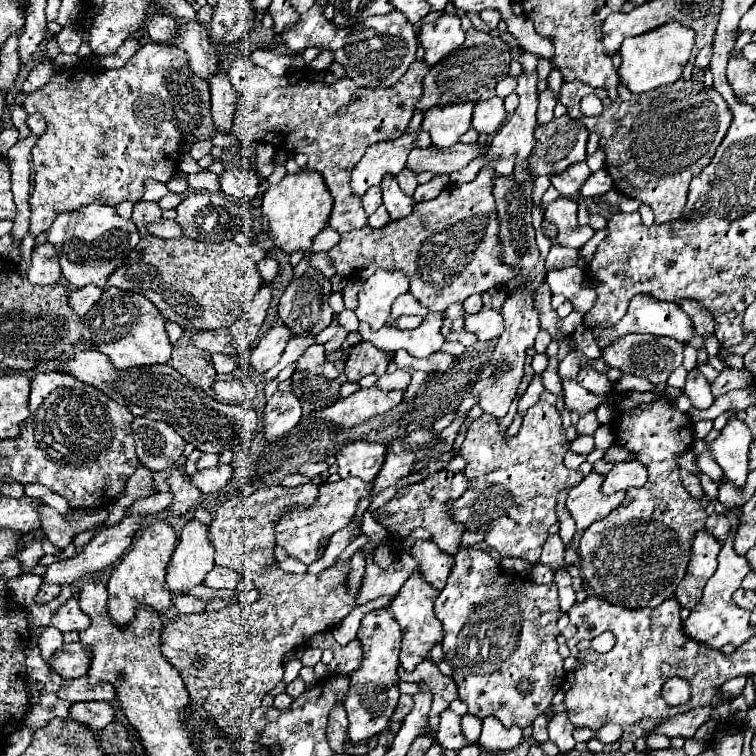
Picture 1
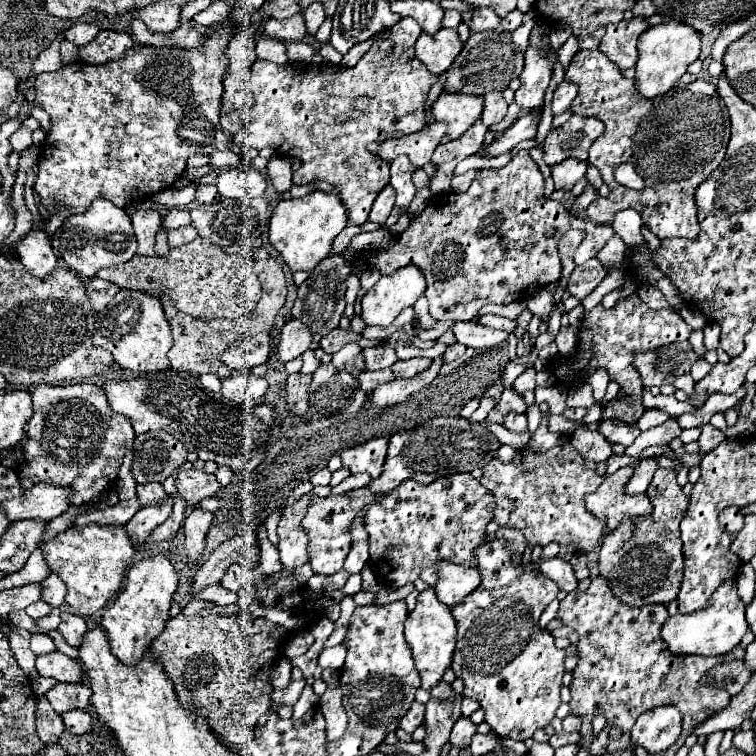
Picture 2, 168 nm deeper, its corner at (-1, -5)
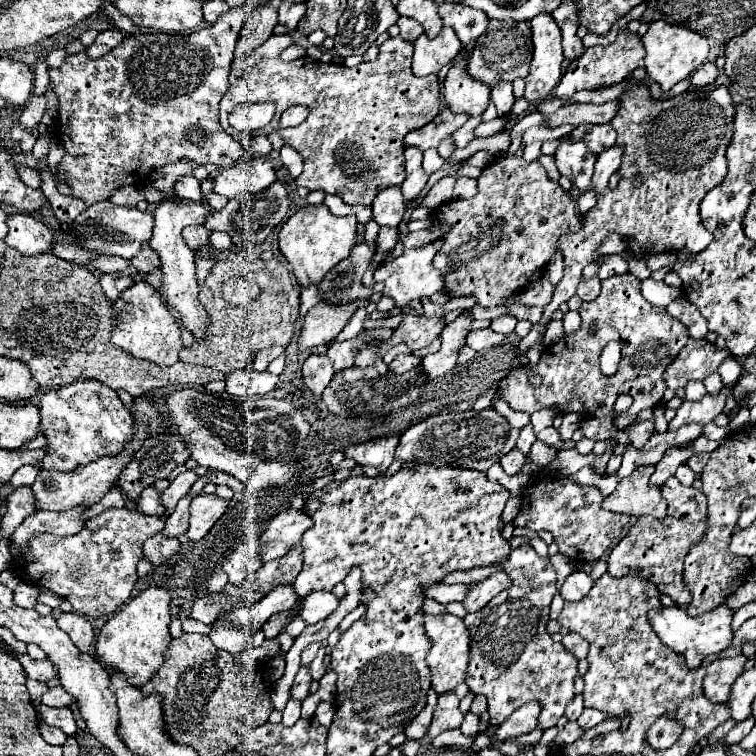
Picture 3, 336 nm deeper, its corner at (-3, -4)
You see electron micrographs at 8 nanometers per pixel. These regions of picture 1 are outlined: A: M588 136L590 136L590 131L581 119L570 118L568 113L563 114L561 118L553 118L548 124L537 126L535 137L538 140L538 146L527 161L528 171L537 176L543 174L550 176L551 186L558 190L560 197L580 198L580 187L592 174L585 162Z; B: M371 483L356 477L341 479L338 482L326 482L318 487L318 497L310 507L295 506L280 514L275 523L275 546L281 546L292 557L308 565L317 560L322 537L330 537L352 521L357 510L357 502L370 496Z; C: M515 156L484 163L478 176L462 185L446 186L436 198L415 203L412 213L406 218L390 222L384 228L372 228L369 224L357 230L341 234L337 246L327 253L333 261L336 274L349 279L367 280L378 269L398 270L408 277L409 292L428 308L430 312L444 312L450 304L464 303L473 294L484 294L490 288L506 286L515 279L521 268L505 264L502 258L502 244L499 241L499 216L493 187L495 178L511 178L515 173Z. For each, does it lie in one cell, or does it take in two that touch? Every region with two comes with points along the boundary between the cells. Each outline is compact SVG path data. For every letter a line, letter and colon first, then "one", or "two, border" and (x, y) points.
A: two, border (584, 161), (571, 164), (550, 177)
B: one
C: one

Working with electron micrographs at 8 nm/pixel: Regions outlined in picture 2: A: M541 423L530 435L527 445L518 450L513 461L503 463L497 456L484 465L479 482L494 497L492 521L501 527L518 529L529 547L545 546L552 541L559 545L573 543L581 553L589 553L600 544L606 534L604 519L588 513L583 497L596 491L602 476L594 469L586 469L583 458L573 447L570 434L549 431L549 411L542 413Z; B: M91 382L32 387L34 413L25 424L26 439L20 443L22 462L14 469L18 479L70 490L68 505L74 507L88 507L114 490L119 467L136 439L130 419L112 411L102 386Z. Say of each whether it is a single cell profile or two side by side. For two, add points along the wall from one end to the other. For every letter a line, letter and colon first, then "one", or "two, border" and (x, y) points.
A: one
B: one

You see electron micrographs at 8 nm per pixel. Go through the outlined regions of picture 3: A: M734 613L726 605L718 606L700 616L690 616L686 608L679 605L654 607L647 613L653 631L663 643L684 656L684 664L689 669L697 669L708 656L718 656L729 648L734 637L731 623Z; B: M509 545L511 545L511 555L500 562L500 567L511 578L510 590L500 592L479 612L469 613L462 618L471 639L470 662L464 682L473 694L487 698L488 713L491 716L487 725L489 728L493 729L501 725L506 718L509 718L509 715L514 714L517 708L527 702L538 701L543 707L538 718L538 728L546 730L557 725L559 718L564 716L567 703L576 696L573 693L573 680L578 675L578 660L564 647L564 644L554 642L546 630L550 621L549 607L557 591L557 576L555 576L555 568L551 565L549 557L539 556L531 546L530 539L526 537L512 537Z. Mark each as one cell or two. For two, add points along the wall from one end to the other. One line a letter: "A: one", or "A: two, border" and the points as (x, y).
A: one
B: one

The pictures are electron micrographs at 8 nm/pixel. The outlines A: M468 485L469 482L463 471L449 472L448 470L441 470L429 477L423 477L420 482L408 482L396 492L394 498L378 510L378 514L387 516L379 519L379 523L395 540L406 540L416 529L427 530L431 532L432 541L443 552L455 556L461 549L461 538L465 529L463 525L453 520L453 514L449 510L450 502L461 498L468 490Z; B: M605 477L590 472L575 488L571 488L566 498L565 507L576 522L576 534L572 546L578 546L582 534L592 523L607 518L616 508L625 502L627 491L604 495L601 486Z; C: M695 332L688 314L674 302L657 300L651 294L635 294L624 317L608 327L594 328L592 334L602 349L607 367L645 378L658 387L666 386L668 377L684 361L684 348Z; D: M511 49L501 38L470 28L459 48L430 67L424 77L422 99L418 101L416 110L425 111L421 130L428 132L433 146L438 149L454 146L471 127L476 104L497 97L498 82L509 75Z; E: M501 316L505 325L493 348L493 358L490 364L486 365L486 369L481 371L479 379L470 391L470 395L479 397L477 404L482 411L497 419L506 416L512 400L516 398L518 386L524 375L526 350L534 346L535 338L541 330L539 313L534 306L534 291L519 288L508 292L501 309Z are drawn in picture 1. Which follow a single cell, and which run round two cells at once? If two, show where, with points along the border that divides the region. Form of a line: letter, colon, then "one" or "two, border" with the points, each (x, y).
A: one
B: one
C: two, border (685, 344), (668, 336), (650, 333), (625, 333), (616, 337), (602, 349)
D: two, border (476, 103), (474, 101), (456, 101), (451, 104), (428, 108), (425, 111)
E: one

